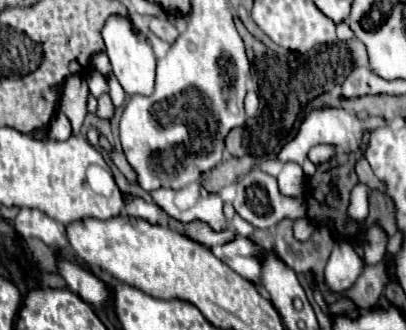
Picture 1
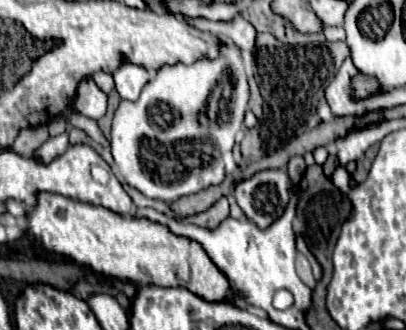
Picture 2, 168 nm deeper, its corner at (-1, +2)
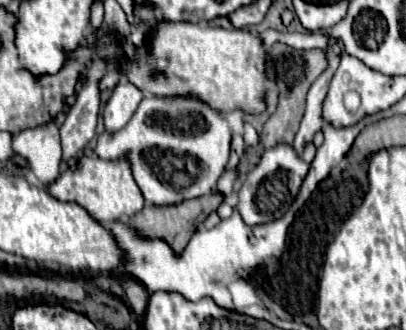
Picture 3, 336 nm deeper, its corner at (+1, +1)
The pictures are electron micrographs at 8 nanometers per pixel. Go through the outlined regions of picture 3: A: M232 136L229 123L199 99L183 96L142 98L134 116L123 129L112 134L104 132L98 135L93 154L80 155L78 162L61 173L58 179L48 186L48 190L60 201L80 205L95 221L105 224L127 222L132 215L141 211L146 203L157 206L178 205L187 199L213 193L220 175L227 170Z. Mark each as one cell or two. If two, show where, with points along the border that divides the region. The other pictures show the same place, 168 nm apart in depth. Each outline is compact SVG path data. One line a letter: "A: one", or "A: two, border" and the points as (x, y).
A: two, border (93, 154), (106, 159), (118, 158), (124, 155), (130, 164), (133, 179), (146, 202)

